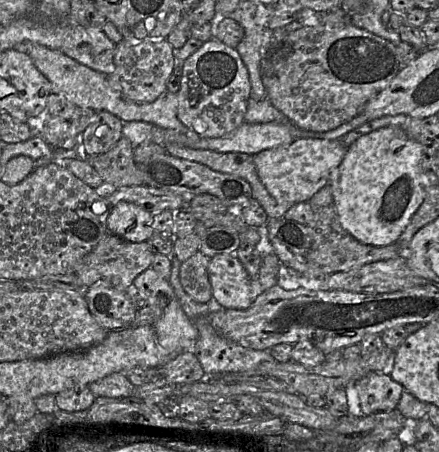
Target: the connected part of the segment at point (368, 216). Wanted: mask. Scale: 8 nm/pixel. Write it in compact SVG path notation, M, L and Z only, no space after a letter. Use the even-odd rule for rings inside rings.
M397 126L374 130L346 149L342 162L332 173L329 185L339 221L353 238L371 246L387 246L398 240L423 202L423 162L418 167L420 154L422 146Z

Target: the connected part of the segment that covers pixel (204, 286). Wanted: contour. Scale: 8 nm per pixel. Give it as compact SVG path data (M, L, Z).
M198 251L184 261L180 267L180 281L183 289L199 303L206 303L213 296L208 276L210 260L210 257Z

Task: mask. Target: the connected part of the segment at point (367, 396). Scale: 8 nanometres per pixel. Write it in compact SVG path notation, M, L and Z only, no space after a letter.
M371 372L355 382L360 407L365 416L396 409L404 390L390 375Z

